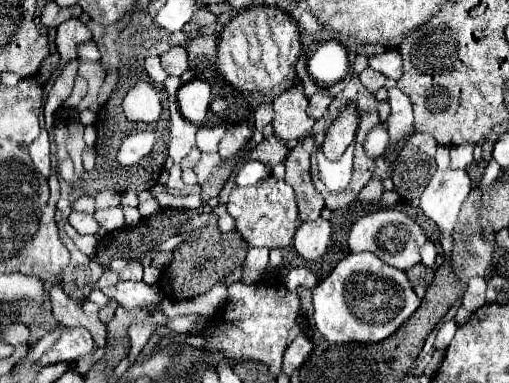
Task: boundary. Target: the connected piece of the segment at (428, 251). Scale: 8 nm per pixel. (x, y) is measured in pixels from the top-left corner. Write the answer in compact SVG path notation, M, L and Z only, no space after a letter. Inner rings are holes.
M427 241L423 247L421 247L421 263L425 267L435 267L435 257L437 257L437 251L435 251L435 245L431 241Z

